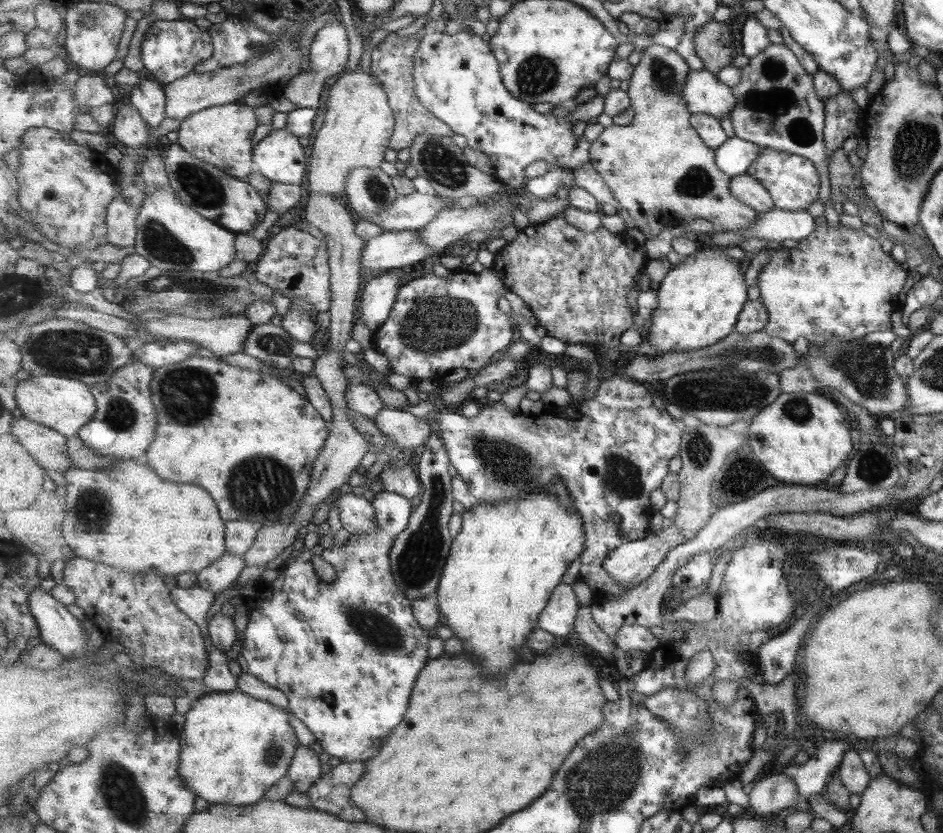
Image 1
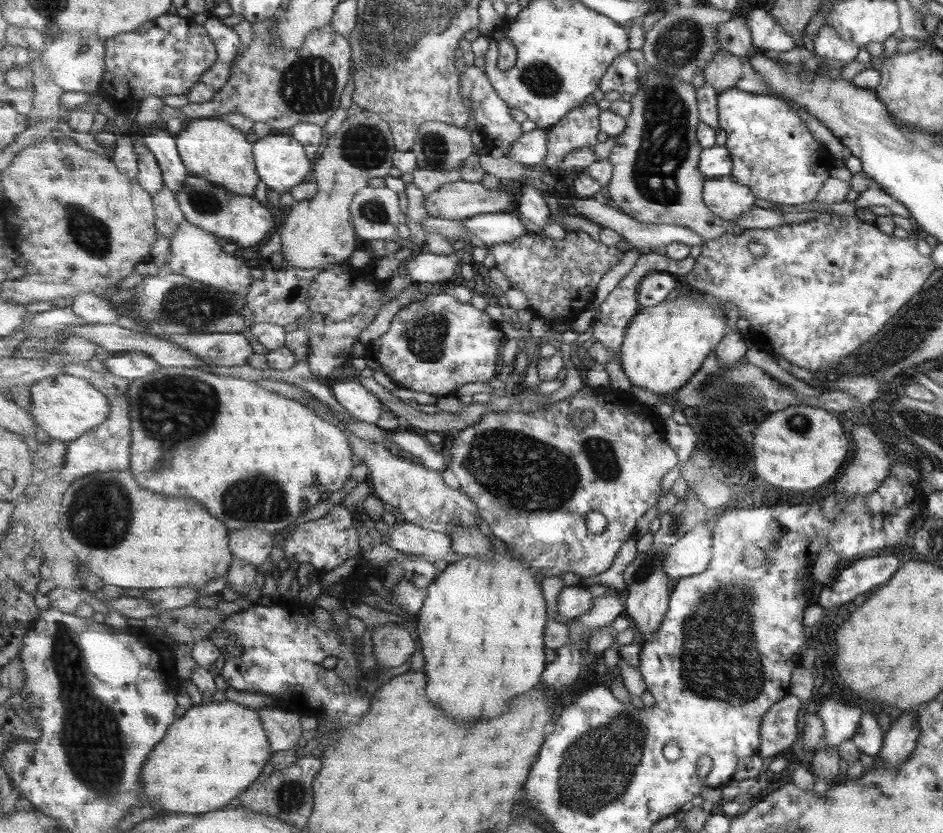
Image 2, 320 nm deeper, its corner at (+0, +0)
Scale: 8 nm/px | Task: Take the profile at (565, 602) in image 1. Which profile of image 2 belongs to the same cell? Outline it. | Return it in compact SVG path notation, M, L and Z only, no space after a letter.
M571 584L560 594L559 616L571 620L583 617L593 611L595 599L596 596L589 587Z

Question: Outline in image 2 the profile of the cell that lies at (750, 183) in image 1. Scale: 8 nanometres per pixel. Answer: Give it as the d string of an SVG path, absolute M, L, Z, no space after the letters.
M733 174L720 179L707 179L704 184L704 201L717 216L728 221L736 220L744 212L756 207L757 196L748 186L736 181Z

